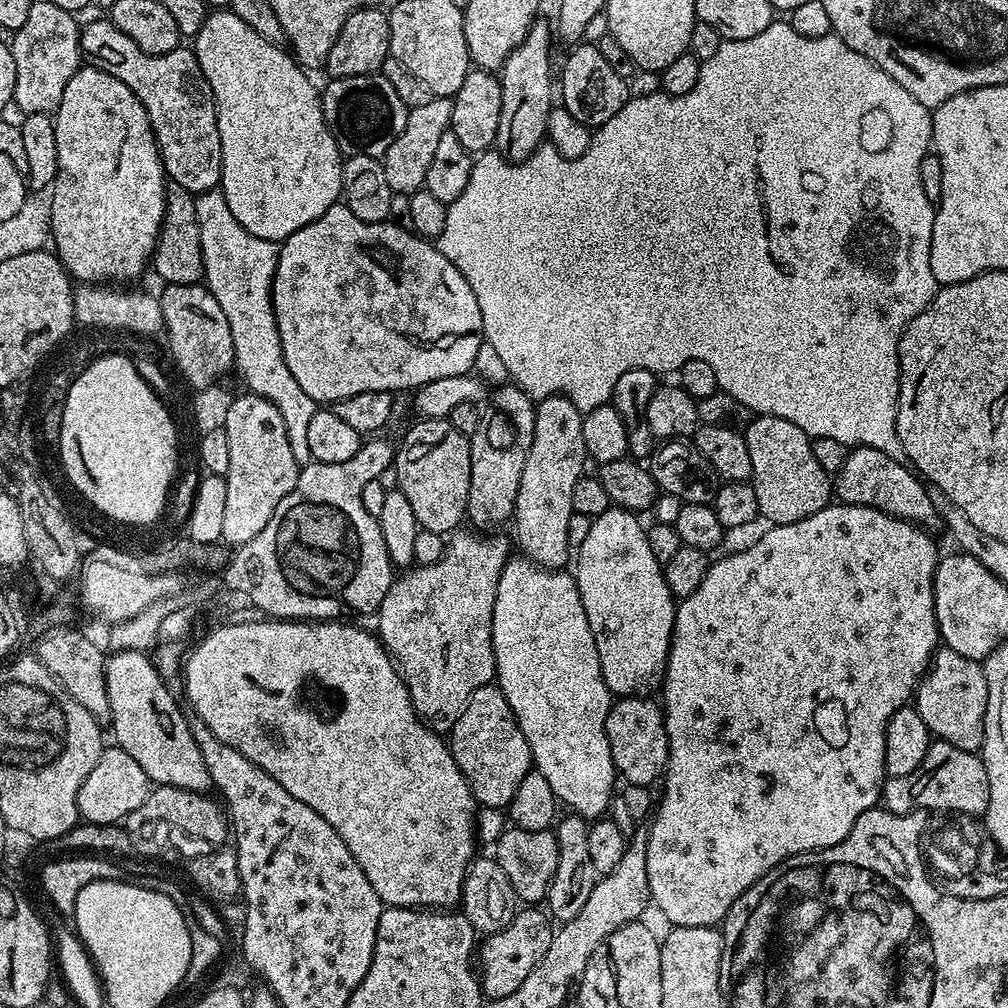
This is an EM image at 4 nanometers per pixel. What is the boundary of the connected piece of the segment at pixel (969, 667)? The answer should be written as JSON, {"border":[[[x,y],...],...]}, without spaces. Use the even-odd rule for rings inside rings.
{"border":[[[941,647],[932,657],[914,693],[914,706],[918,714],[922,714],[922,722],[926,722],[933,737],[950,742],[950,746],[958,746],[958,750],[979,753],[984,747],[987,705],[988,687],[983,663],[962,658],[962,654]]]}

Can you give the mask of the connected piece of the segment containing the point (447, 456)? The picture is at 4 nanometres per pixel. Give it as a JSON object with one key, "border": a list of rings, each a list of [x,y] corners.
{"border":[[[420,418],[417,421],[394,452],[395,487],[402,494],[406,494],[420,528],[452,534],[461,527],[459,524],[463,525],[466,520],[472,442],[469,437],[458,434],[458,430],[454,430],[454,426],[446,418]]]}

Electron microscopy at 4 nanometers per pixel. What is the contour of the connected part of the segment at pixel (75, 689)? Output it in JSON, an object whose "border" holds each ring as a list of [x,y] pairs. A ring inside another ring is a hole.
{"border":[[[79,627],[57,628],[54,632],[45,632],[35,641],[34,655],[41,660],[50,670],[50,674],[56,676],[57,682],[64,687],[95,720],[107,721],[110,717],[110,698],[106,694],[106,674],[104,673],[104,661],[106,652],[99,648],[84,632],[79,632]]]}

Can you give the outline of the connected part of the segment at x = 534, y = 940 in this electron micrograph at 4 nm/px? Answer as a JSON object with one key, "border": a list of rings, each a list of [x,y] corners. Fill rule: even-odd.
{"border":[[[524,906],[517,911],[510,926],[485,935],[478,948],[478,979],[483,995],[488,1000],[497,1000],[514,994],[530,978],[530,970],[542,962],[546,950],[550,950],[553,931],[553,921],[539,907]]]}

